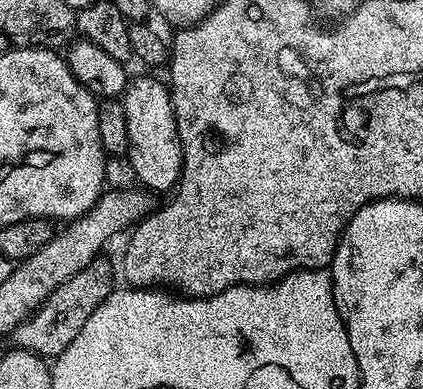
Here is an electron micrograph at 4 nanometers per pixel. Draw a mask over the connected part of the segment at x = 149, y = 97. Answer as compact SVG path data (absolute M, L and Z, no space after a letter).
M137 77L134 81L132 78L125 86L120 103L127 119L127 139L129 140L127 160L136 180L146 190L154 189L157 193L167 192L168 194L181 180L183 158L181 143L177 140L177 120L173 110L173 98L166 82L156 81L153 77Z

